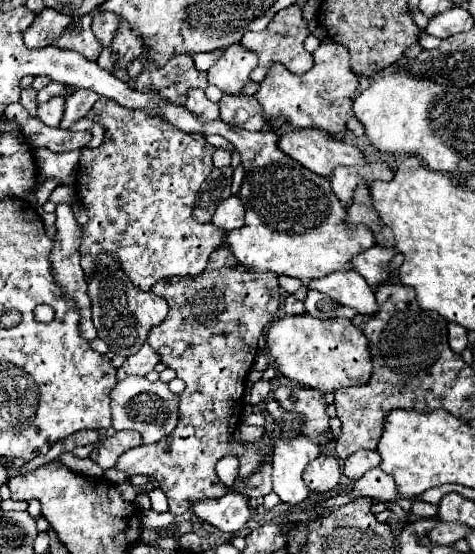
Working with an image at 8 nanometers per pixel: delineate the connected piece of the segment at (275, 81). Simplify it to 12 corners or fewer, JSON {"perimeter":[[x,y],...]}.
{"perimeter":[[323,40],[301,76],[275,64],[255,98],[267,120],[345,134],[359,78]]}

